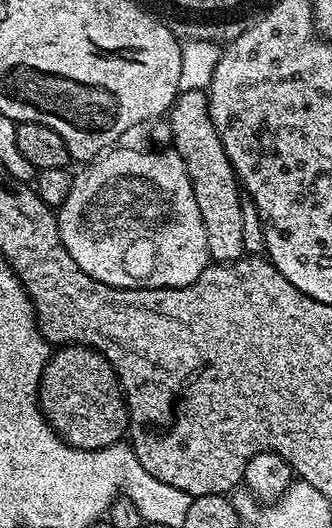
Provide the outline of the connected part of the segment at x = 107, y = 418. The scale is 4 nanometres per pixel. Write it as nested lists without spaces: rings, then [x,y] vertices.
[[[65,345],[49,356],[40,380],[40,409],[44,412],[44,419],[52,425],[52,430],[76,449],[108,449],[123,442],[128,433],[128,402],[124,399],[120,380],[116,378],[110,362],[89,345]]]

